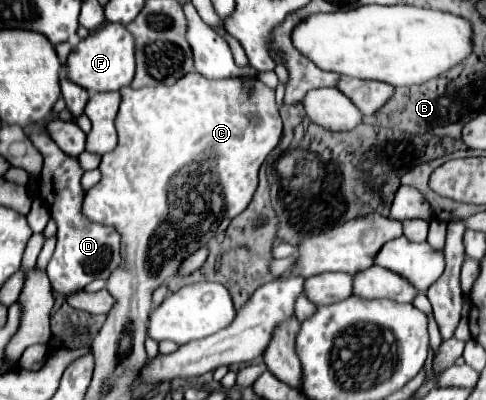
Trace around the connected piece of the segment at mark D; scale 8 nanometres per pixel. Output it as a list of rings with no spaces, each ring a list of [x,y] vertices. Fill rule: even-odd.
[[[39,124],[23,128],[33,146],[43,154],[43,172],[41,172],[41,196],[49,204],[51,216],[57,222],[57,248],[47,264],[47,276],[51,280],[53,290],[61,292],[63,296],[75,290],[85,288],[95,278],[107,280],[109,274],[121,264],[119,256],[119,234],[113,226],[101,226],[97,222],[89,222],[81,214],[85,190],[81,188],[81,176],[83,170],[77,162],[77,158],[71,158],[63,154],[51,138],[43,132]]]

